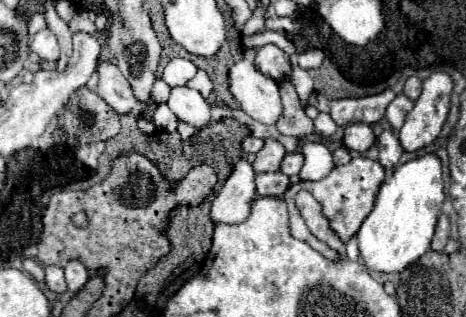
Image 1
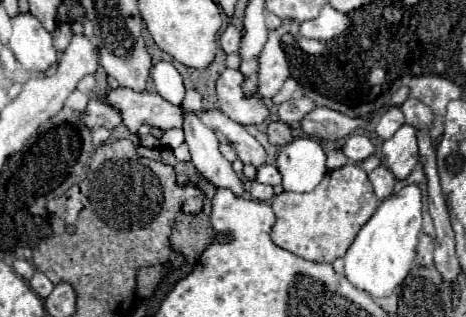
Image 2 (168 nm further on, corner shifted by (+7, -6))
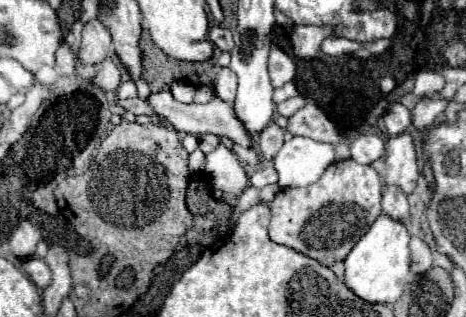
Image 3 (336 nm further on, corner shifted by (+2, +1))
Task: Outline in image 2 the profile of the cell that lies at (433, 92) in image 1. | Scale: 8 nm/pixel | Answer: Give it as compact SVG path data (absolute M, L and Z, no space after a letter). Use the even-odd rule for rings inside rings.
M405 124L401 126L393 138L385 140L381 146L381 154L383 154L383 162L385 166L393 172L393 176L397 180L405 180L409 178L409 174L413 172L413 168L419 162L417 156L417 136L415 136L415 128Z

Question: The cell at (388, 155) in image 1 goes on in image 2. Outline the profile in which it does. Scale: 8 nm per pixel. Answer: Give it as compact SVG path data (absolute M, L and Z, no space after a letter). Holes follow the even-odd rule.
M379 166L375 168L371 174L369 174L369 180L373 184L373 190L377 194L379 200L385 200L393 194L393 188L395 188L395 176L385 168L385 166Z

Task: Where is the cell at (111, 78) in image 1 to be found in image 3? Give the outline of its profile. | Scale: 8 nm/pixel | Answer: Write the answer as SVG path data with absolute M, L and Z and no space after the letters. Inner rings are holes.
M158 91L158 93L152 93L146 99L146 103L154 109L154 113L158 117L166 119L176 131L184 131L184 133L192 133L192 135L214 133L218 137L228 137L232 143L238 143L248 149L252 149L256 145L254 137L250 137L250 133L246 133L246 129L242 129L242 121L238 121L238 117L234 117L234 107L218 97L214 97L214 101L198 105L198 103L180 103L172 97L170 91Z

